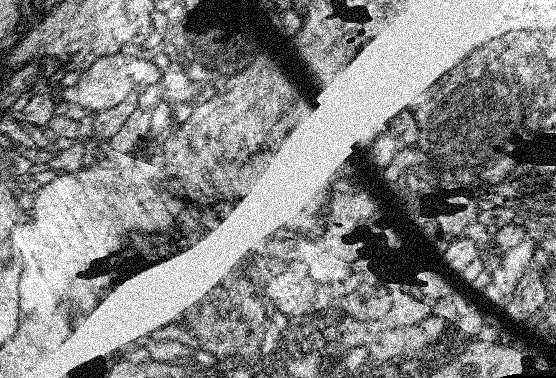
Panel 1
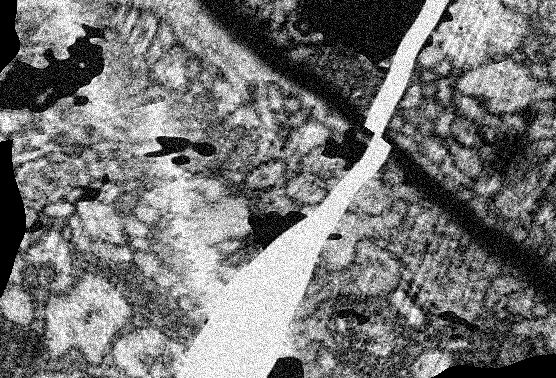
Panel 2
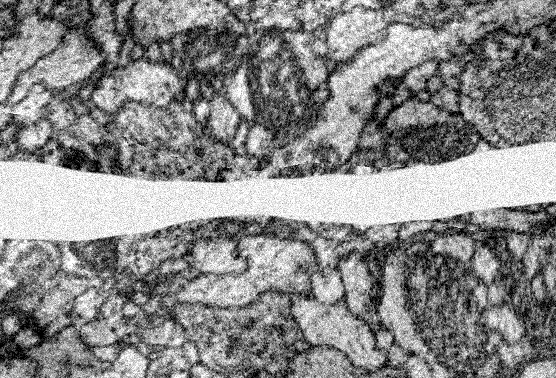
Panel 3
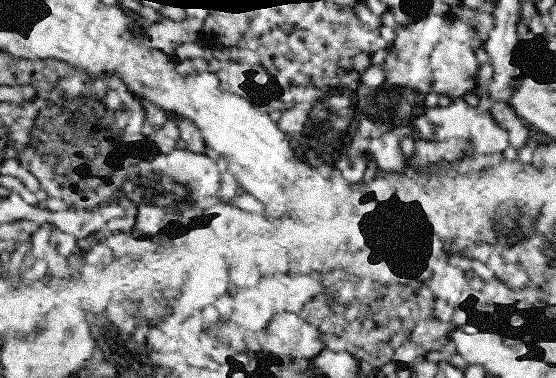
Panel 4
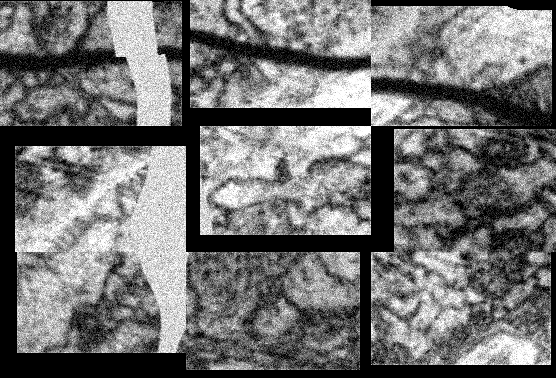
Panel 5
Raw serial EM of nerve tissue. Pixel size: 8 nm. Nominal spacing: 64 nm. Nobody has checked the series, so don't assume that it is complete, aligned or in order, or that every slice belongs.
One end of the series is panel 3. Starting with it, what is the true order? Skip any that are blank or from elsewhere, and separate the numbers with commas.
3, 4, 5, 2, 1

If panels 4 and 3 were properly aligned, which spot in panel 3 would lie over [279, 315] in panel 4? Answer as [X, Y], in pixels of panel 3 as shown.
[329, 349]

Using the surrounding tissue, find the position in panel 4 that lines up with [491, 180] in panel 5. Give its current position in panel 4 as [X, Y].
[163, 215]

